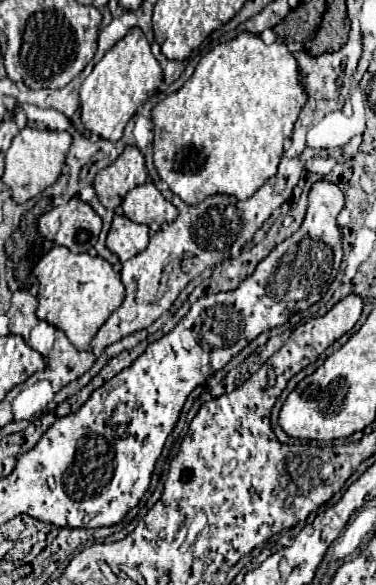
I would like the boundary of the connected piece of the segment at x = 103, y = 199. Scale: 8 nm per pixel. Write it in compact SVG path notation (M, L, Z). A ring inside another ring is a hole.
M126 147L126 151L110 167L106 167L106 171L96 175L94 189L100 203L114 211L120 207L130 189L146 183L146 177L144 155L136 147Z

